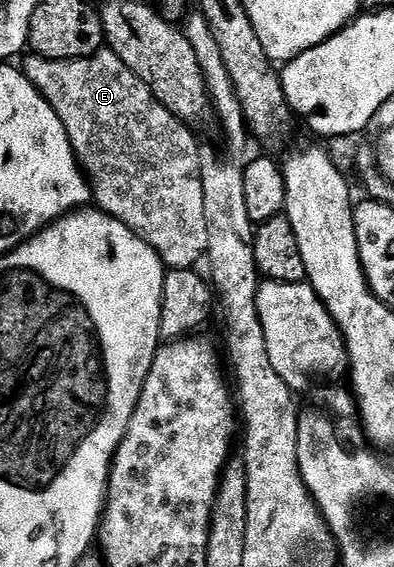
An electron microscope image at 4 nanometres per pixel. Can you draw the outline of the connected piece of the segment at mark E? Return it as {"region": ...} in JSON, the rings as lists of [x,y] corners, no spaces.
{"region":[[[110,49],[87,59],[46,59],[31,53],[21,70],[61,117],[71,149],[91,188],[98,210],[121,221],[133,234],[153,248],[164,268],[191,269],[207,253],[209,229],[205,225],[205,197],[201,189],[201,150],[184,120],[177,118]]]}

